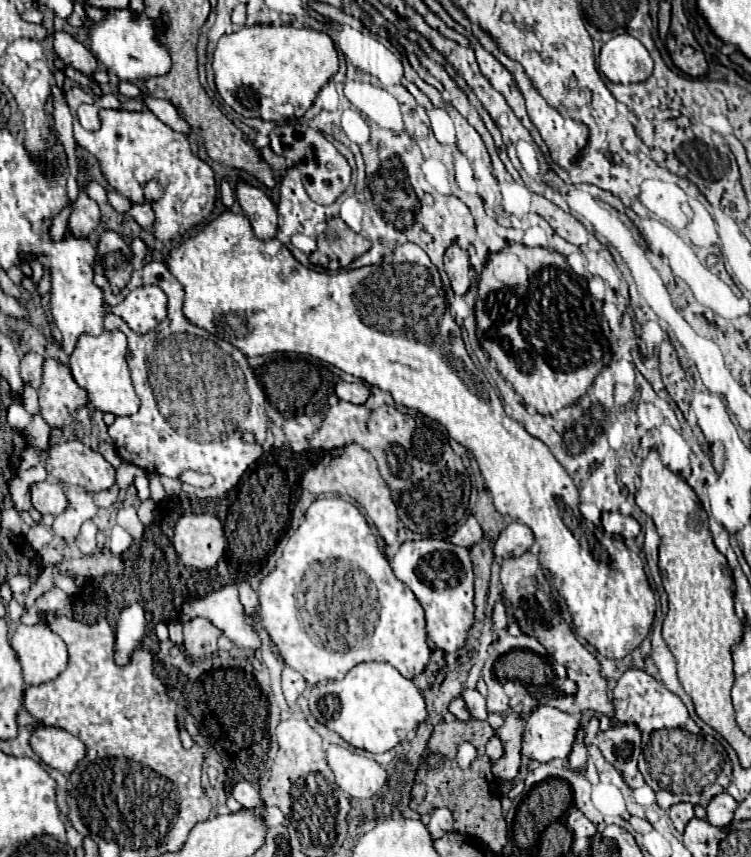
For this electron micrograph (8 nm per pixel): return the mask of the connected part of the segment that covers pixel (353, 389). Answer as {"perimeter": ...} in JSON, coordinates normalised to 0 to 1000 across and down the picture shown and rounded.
{"perimeter":[[[453,445],[447,449],[445,459],[447,459],[450,466],[463,468],[463,470],[474,470],[474,473],[482,473],[490,466],[490,452],[485,447],[461,447],[461,445]]]}

